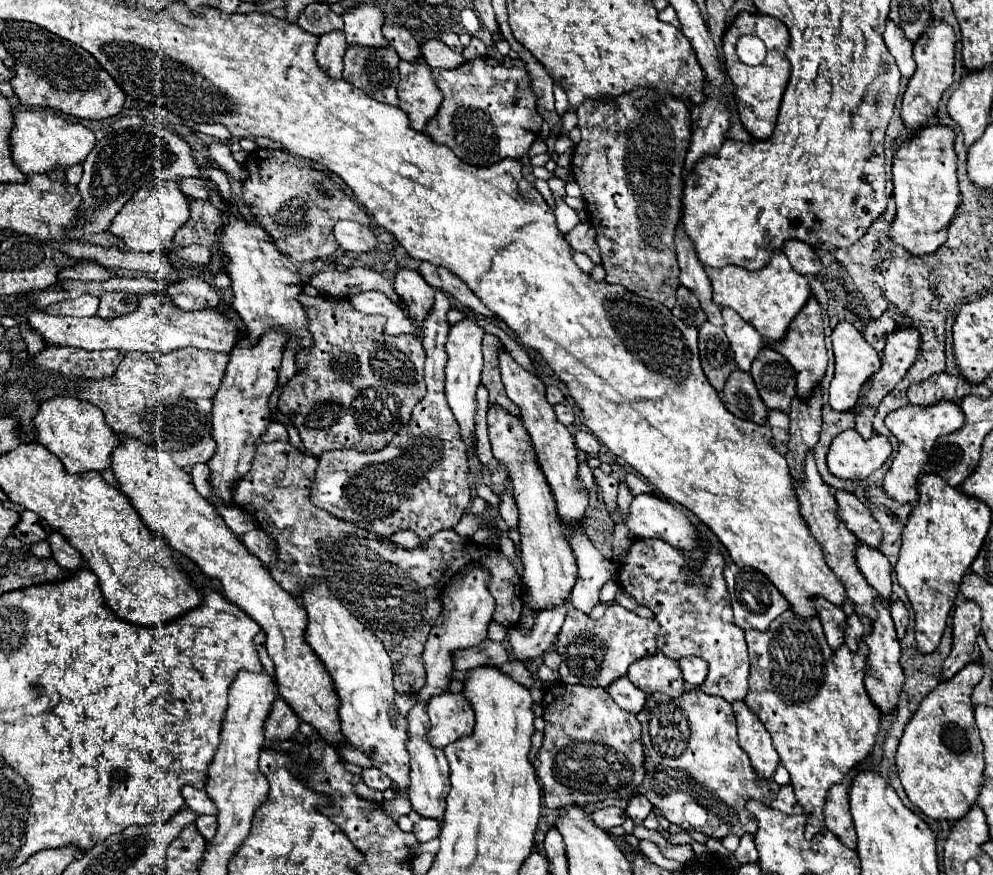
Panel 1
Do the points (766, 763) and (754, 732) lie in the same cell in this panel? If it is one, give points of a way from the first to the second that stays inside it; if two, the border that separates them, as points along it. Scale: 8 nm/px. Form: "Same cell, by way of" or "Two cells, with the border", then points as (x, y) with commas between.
Same cell, by way of (762, 766)

